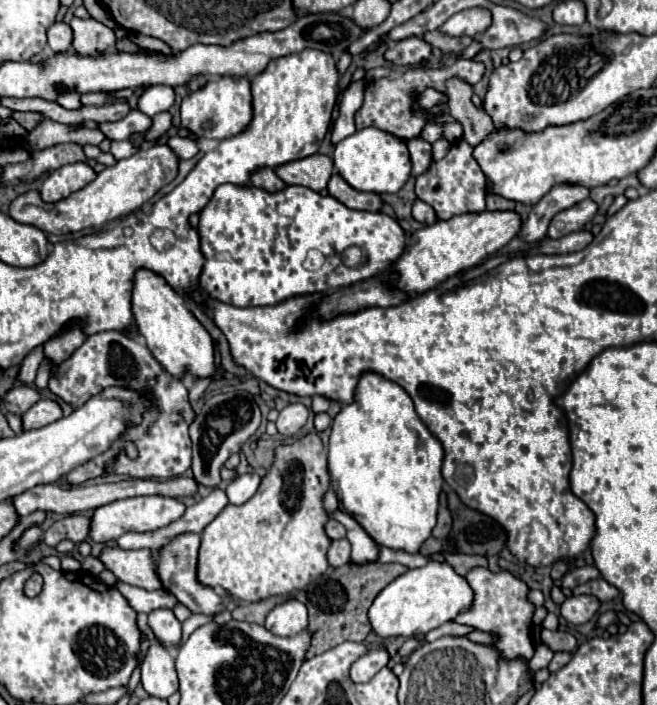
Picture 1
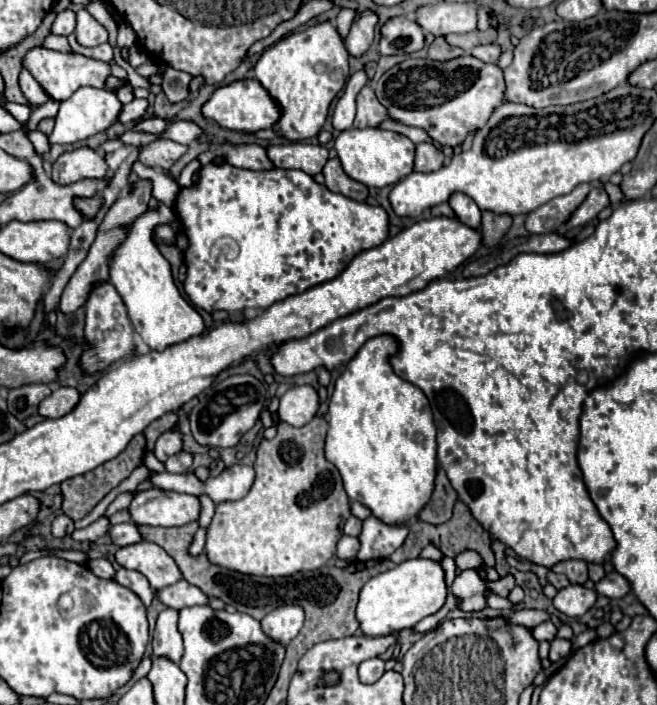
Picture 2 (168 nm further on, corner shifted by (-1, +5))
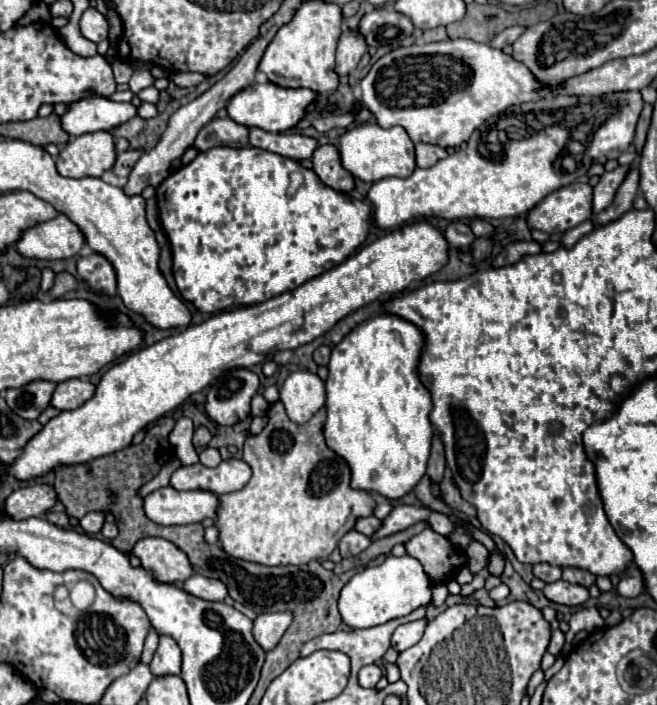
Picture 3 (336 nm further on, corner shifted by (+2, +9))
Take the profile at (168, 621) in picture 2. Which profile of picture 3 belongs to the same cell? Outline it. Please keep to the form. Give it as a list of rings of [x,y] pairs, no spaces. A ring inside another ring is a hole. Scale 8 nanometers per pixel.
[[[160,636],[158,650],[150,662],[150,670],[156,678],[180,674],[180,648],[170,636]]]

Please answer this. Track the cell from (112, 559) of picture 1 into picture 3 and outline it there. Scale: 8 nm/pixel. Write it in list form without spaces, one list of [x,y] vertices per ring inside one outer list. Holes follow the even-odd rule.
[[[142,538],[134,546],[134,554],[142,560],[144,568],[154,572],[160,582],[184,584],[194,574],[188,556],[164,538]]]

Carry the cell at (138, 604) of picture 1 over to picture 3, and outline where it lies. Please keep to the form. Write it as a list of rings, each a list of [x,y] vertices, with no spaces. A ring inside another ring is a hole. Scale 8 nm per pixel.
[[[194,574],[184,582],[184,590],[192,596],[198,596],[202,600],[214,600],[214,602],[224,602],[228,596],[228,588],[222,580],[206,578],[202,574]]]

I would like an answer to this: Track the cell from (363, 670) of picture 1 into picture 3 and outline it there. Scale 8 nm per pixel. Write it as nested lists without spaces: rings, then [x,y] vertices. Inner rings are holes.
[[[370,664],[370,666],[364,666],[360,670],[358,678],[360,678],[362,688],[374,688],[378,684],[378,680],[382,678],[382,670],[376,664]]]

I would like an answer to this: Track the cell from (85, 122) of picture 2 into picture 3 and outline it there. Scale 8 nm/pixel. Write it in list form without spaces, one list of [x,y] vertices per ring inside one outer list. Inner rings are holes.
[[[90,94],[70,106],[62,116],[62,128],[70,136],[80,136],[98,130],[112,130],[136,116],[136,106],[128,102],[112,102],[104,96]]]

